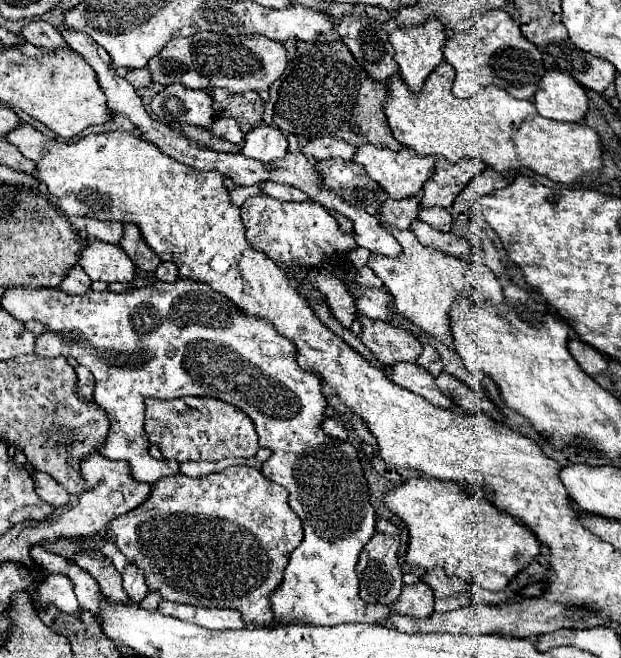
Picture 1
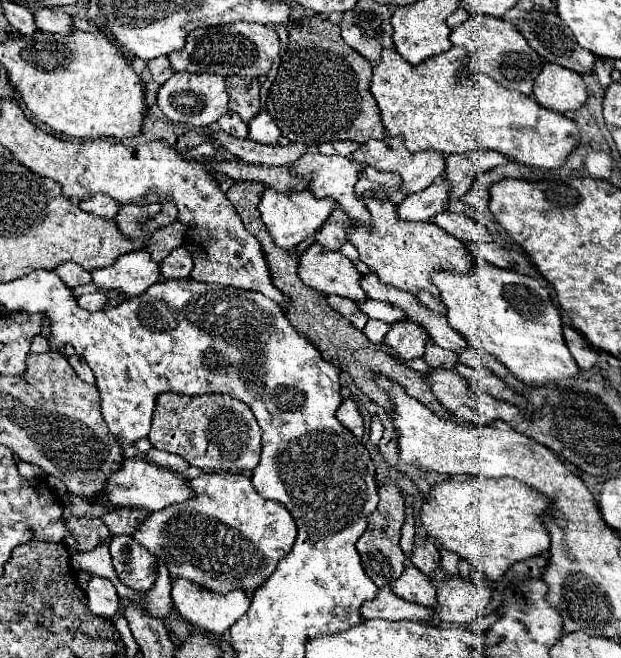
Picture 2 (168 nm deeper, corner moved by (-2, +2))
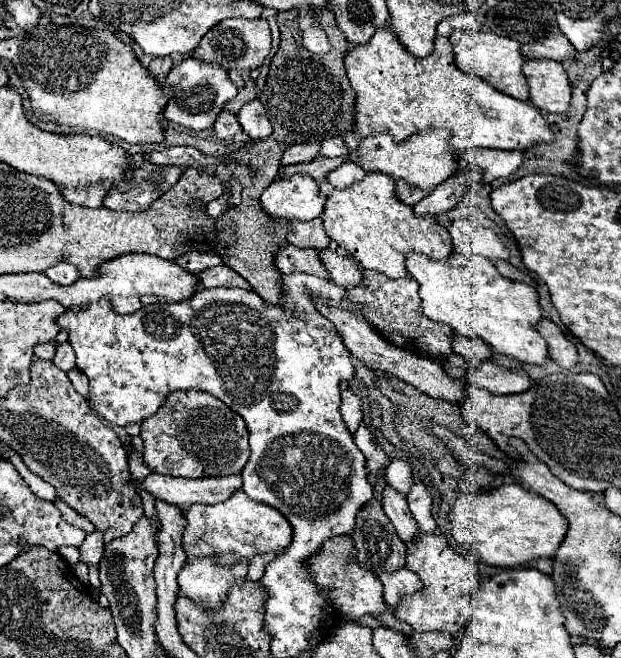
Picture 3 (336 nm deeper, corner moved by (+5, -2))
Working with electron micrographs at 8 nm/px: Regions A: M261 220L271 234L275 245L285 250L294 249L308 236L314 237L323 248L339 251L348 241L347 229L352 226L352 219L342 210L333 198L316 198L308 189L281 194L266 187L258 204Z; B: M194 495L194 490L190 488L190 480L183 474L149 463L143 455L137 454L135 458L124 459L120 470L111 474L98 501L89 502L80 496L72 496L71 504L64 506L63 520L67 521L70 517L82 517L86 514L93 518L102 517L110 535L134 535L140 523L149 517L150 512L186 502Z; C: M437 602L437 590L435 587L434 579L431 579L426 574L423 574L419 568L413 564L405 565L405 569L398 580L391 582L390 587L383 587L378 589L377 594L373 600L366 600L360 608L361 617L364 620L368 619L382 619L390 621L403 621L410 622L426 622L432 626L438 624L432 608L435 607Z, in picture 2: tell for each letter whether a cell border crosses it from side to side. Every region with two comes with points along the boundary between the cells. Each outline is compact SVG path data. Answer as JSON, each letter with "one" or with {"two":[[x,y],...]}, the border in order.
{"A":{"two":[[336,205],[313,234],[314,236]]},"B":{"two":[[150,511],[145,508],[113,508],[101,516]]},"C":{"two":[[390,587],[398,597],[431,608]]}}

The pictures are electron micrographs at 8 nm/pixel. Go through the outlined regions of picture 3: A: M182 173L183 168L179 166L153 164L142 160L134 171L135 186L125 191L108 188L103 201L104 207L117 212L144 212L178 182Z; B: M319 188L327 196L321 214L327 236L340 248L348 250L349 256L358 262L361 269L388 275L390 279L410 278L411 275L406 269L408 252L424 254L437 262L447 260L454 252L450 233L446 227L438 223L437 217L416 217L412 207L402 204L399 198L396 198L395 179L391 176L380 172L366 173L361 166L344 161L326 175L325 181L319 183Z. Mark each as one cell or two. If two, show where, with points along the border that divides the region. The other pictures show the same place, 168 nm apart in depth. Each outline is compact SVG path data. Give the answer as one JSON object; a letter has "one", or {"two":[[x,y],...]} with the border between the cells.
{"A":"one","B":{"two":[[367,173],[363,178],[354,181],[343,189],[338,189],[324,181]]}}

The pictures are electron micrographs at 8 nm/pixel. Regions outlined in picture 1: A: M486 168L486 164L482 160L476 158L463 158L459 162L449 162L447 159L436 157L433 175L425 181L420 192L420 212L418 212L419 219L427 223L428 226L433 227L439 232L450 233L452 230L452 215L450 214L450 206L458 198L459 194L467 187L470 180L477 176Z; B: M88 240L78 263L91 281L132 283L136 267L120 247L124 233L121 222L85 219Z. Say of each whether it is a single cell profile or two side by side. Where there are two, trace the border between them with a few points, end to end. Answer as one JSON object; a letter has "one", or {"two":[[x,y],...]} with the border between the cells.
{"A":{"two":[[420,209],[441,205],[448,210]]},"B":{"two":[[88,239],[99,239],[119,247]]}}

